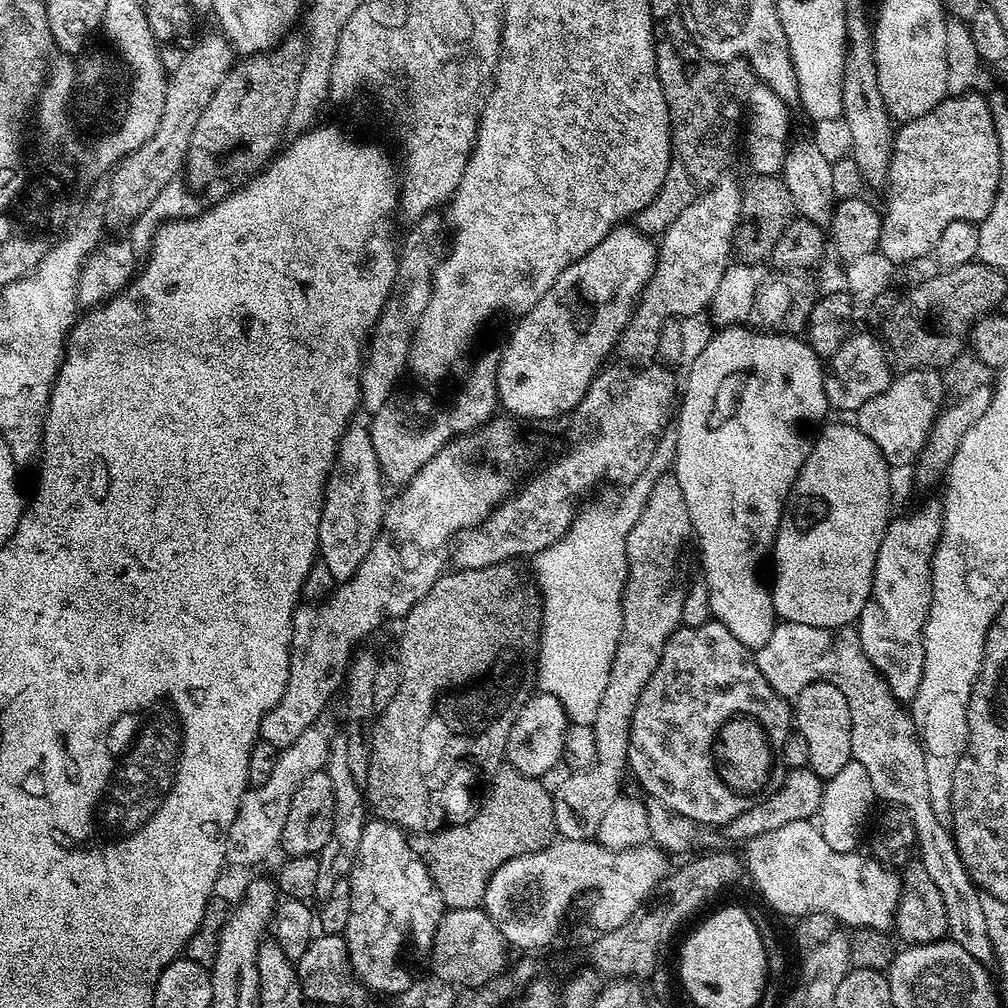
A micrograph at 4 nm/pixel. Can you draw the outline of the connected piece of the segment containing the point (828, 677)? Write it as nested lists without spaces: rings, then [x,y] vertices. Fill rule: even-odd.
[[[779,621],[770,638],[755,651],[754,658],[766,682],[782,697],[795,698],[806,686],[820,680],[838,686],[849,709],[852,759],[866,769],[875,799],[903,808],[910,818],[915,828],[918,858],[942,897],[946,936],[976,961],[991,963],[995,956],[986,918],[983,917],[979,889],[970,880],[961,862],[949,827],[934,814],[934,810],[930,810],[924,749],[915,721],[863,654],[855,629],[850,626],[828,628]]]

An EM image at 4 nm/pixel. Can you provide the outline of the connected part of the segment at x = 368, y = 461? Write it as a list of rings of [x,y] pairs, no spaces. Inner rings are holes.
[[[349,427],[341,433],[340,441],[336,444],[336,456],[332,459],[328,475],[324,477],[324,501],[322,502],[322,514],[318,522],[318,538],[316,539],[319,563],[324,564],[328,569],[333,581],[343,582],[355,574],[362,558],[366,558],[374,538],[380,533],[386,507],[384,488],[386,489],[386,486],[382,481],[380,467],[377,464],[368,432],[363,427]]]

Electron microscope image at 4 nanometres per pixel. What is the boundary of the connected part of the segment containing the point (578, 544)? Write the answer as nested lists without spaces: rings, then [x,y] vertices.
[[[600,498],[579,509],[572,517],[572,524],[560,540],[534,557],[534,580],[544,602],[544,623],[540,633],[538,657],[538,688],[562,704],[567,719],[573,724],[595,725],[602,690],[606,690],[608,675],[618,650],[622,634],[620,621],[620,594],[624,591],[624,578],[628,575],[628,559],[624,556],[626,538],[632,529],[630,518],[614,516],[608,520],[610,498]]]

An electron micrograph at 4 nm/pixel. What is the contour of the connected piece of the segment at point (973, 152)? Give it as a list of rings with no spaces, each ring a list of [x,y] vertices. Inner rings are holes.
[[[973,90],[963,96],[948,96],[921,117],[903,121],[892,137],[892,152],[900,152],[900,144],[904,144],[904,152],[924,144],[924,152],[936,148],[936,156],[940,156],[940,144],[944,144],[944,152],[952,156],[952,152],[956,152],[956,140],[960,140],[960,216],[953,216],[951,221],[974,225],[979,225],[990,214],[1000,177],[998,134],[992,118],[992,105],[978,93]]]

